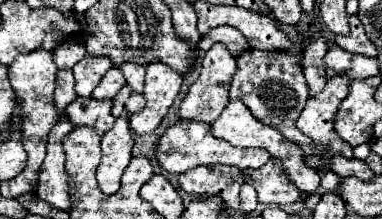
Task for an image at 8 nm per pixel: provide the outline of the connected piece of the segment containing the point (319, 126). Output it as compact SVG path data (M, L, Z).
M338 75L338 77L330 79L320 93L312 95L306 101L306 107L300 113L296 127L304 135L314 139L316 143L326 143L330 147L330 151L352 157L352 147L348 143L344 143L338 137L338 133L334 131L334 115L338 111L338 105L342 103L342 99L348 95L348 85L350 85L350 79L346 79L346 77Z

